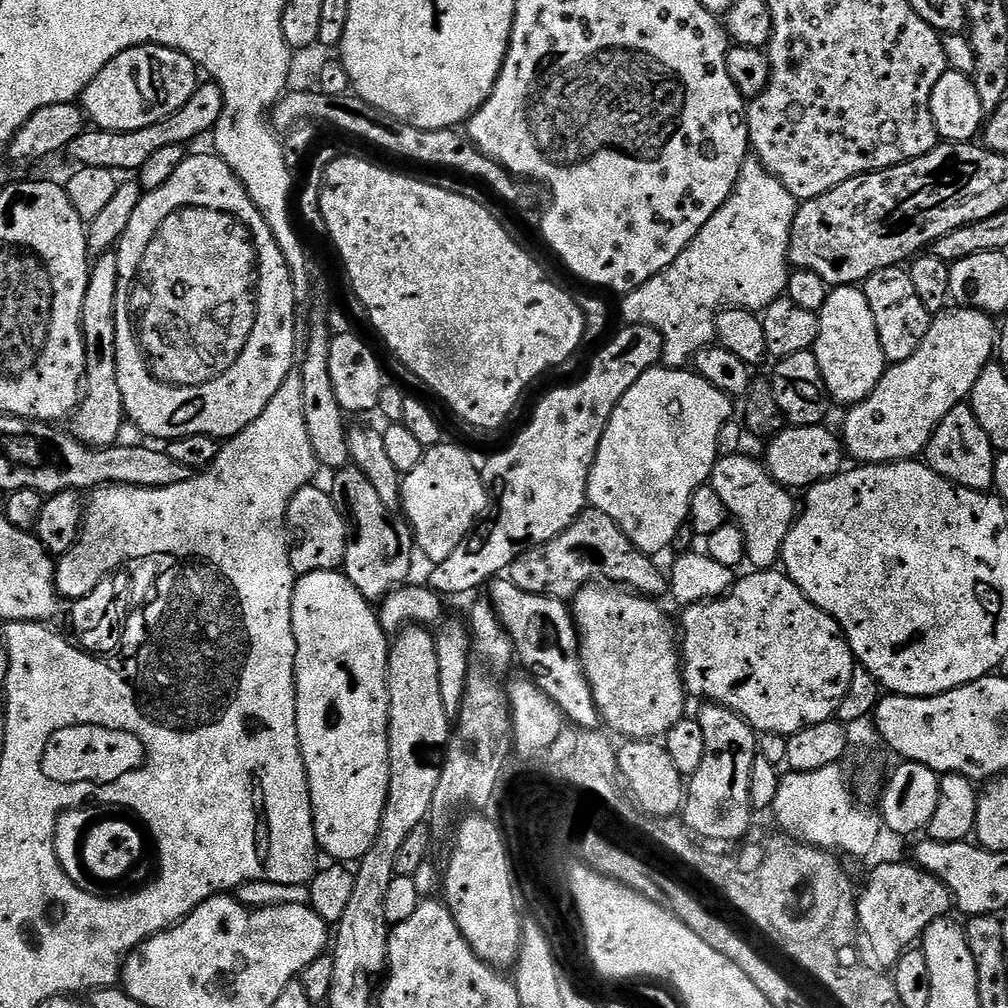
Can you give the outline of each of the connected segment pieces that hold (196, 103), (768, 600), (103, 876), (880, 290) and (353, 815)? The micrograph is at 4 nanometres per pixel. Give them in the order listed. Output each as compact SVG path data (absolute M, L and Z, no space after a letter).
M211 82L201 83L194 90L194 94L174 114L167 116L162 122L142 126L142 130L130 130L129 132L111 132L110 130L100 130L92 126L66 150L66 156L73 160L73 165L81 168L105 168L117 174L136 174L142 166L157 150L163 150L166 146L178 146L179 144L191 145L191 140L196 140L199 136L207 137L215 129L218 118L222 118L224 109L224 99L222 90L217 84Z
M752 570L749 576L741 575L730 591L721 596L719 600L705 600L703 604L690 604L683 609L684 628L682 624L682 675L684 686L689 697L705 696L705 701L721 704L730 710L734 710L757 733L793 736L798 730L806 730L806 726L818 726L818 722L826 722L835 717L842 698L846 698L846 689L850 687L850 678L854 674L857 662L852 655L852 648L844 637L840 624L830 614L826 614L802 590L790 577L780 570Z
M116 804L107 806L81 806L64 812L56 823L56 847L54 855L59 871L68 875L82 890L95 896L115 898L139 889L153 879L158 867L156 841L146 822L128 808L119 808Z
M897 266L874 270L870 278L863 282L866 302L870 302L870 314L874 314L874 322L878 326L878 342L882 342L882 354L889 365L901 364L926 338L926 330L930 330L933 313L922 306L918 298L918 289L910 279L907 267Z
M340 570L315 572L297 579L292 599L292 629L296 639L294 674L298 742L308 771L316 842L332 855L333 861L359 862L366 850L374 846L390 790L390 640L382 630L377 609Z

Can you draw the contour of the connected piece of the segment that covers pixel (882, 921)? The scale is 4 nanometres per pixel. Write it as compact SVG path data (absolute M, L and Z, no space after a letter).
M915 862L880 864L868 876L858 892L856 919L862 936L868 939L880 964L894 966L905 948L911 948L923 937L930 922L943 920L953 911L952 895L946 885Z

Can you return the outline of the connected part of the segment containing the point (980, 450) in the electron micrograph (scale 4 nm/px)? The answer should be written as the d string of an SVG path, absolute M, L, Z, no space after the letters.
M968 402L956 404L954 410L950 410L942 422L938 422L922 453L928 467L942 474L942 478L975 492L987 492L995 485L997 455L996 447L990 442L986 430L982 430L982 425L978 423L978 417Z

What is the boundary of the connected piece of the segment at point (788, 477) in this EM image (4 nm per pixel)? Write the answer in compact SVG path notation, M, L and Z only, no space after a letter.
M815 424L805 428L795 426L785 427L783 431L777 433L767 441L768 460L766 467L768 473L776 479L779 484L789 490L807 490L813 484L829 480L831 476L836 476L845 467L846 449L841 437L836 436L828 429L828 426Z

